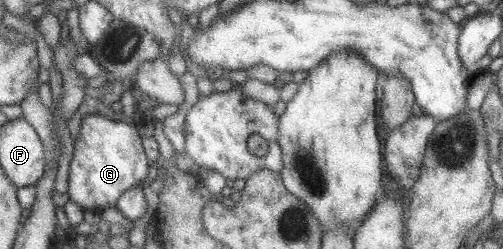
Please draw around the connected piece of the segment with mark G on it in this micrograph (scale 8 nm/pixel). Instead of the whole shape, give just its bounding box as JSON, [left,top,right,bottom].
[68,115,147,212]

